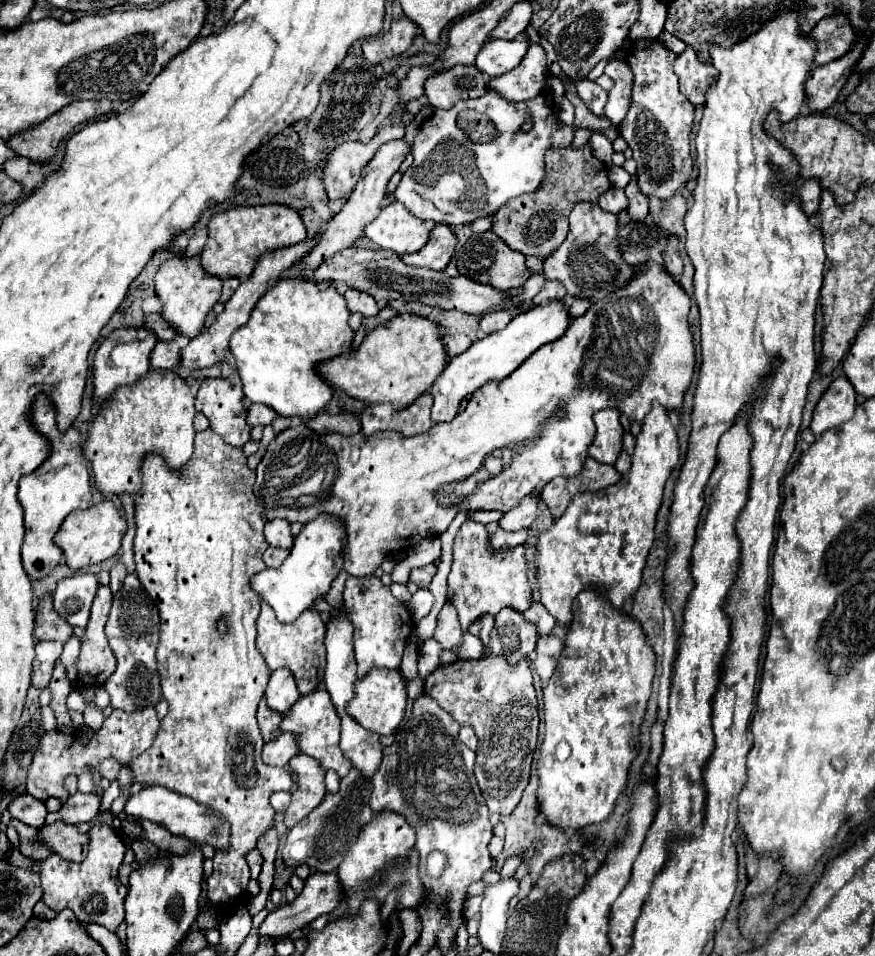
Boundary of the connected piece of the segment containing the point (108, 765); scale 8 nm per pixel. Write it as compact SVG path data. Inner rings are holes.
M110 758L110 760L104 760L104 762L100 762L100 774L102 774L102 778L108 778L110 782L118 776L118 770L120 770L120 764L114 760L114 758Z

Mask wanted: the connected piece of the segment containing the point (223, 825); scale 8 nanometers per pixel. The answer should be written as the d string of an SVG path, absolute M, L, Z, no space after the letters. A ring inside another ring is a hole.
M150 786L150 788L140 790L138 794L132 794L128 804L126 804L126 814L134 816L134 818L146 818L150 822L162 824L170 834L188 838L188 840L198 842L198 844L214 846L216 850L228 848L228 842L230 842L230 826L220 812L216 812L204 804L198 804L196 800L192 800L184 794L172 792L164 786Z

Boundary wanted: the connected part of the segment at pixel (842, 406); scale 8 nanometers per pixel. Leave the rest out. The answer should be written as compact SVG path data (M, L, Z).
M844 376L836 378L818 400L812 422L810 422L810 430L816 436L820 436L824 430L840 426L842 422L852 418L854 406L856 406L854 386Z

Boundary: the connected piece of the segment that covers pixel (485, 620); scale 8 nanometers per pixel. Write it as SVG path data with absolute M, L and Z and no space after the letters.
M482 616L482 620L474 622L468 630L470 630L472 634L480 636L484 644L488 644L488 640L490 640L490 630L492 630L492 628L494 628L494 618L492 618L492 616Z

